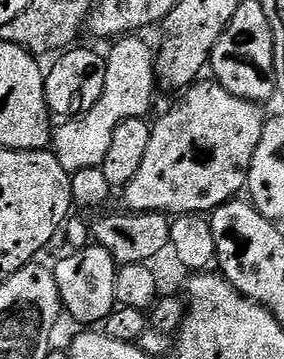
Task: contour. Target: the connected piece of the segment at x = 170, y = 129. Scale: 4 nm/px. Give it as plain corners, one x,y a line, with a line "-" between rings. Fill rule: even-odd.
204,82
193,83
183,92
184,100
177,107
170,108
157,123
151,124
152,136
146,149
146,157
142,157
138,173
134,173
134,177
122,191
124,203
128,206
125,208
129,212
211,213
226,201
237,198
245,190
254,149
258,149
258,141
262,141
262,129
266,122
265,108
259,103
234,97
234,93
227,91
218,82

